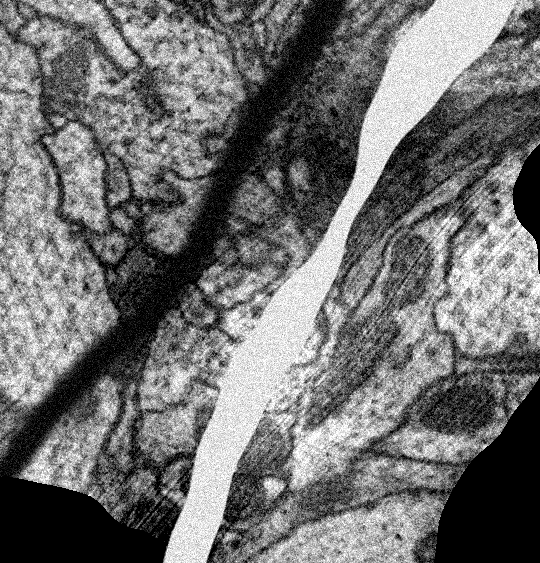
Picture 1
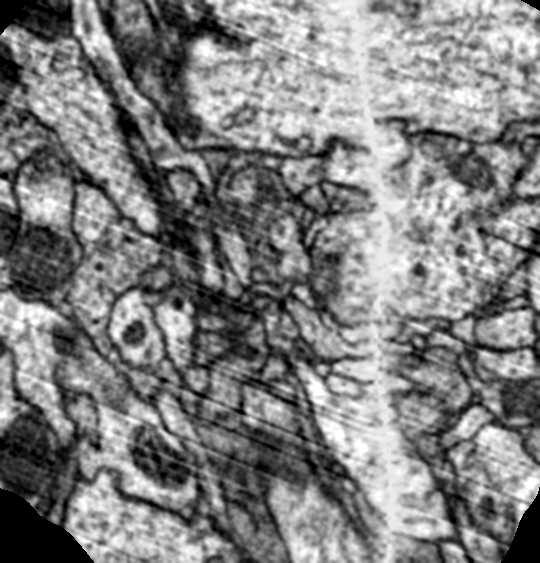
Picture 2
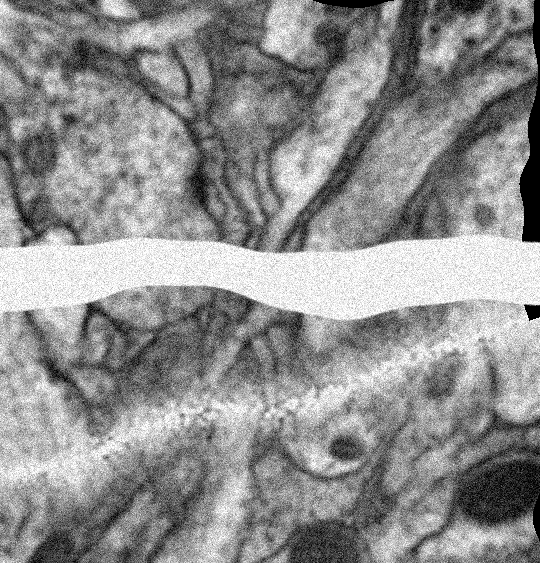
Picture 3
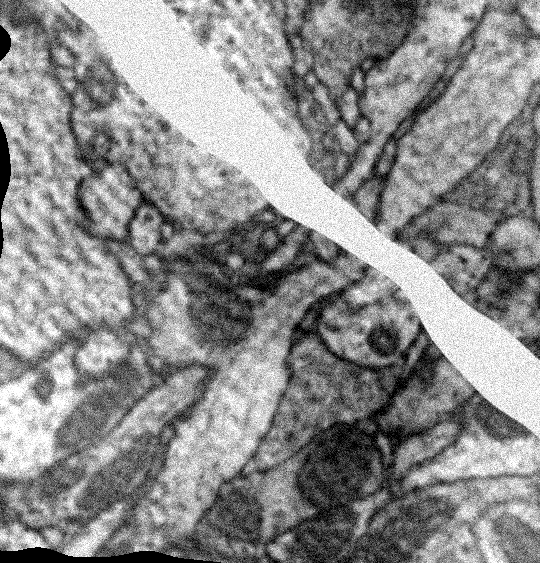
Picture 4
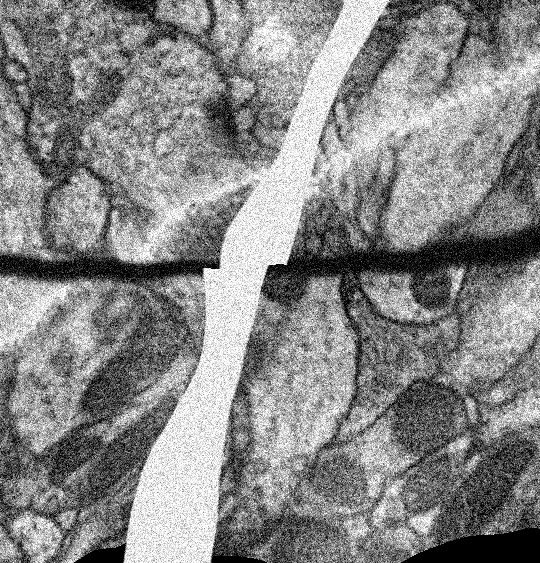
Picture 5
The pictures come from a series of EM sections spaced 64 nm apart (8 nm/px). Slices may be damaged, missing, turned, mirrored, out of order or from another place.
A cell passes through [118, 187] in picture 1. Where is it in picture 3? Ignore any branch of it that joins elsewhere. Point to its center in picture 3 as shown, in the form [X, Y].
[99, 334]

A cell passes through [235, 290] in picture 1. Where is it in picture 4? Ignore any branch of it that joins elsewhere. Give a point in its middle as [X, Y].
[381, 280]

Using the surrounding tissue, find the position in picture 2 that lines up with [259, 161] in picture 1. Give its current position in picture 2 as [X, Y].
[276, 379]

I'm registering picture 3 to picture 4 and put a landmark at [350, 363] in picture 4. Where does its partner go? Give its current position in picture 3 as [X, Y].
[314, 474]

